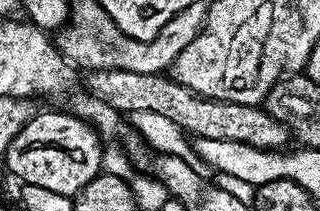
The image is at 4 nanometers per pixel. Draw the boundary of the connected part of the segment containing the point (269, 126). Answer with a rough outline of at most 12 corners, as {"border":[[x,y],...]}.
{"border":[[101,68],[90,95],[201,140],[279,150],[263,106],[198,96],[167,74]]}

